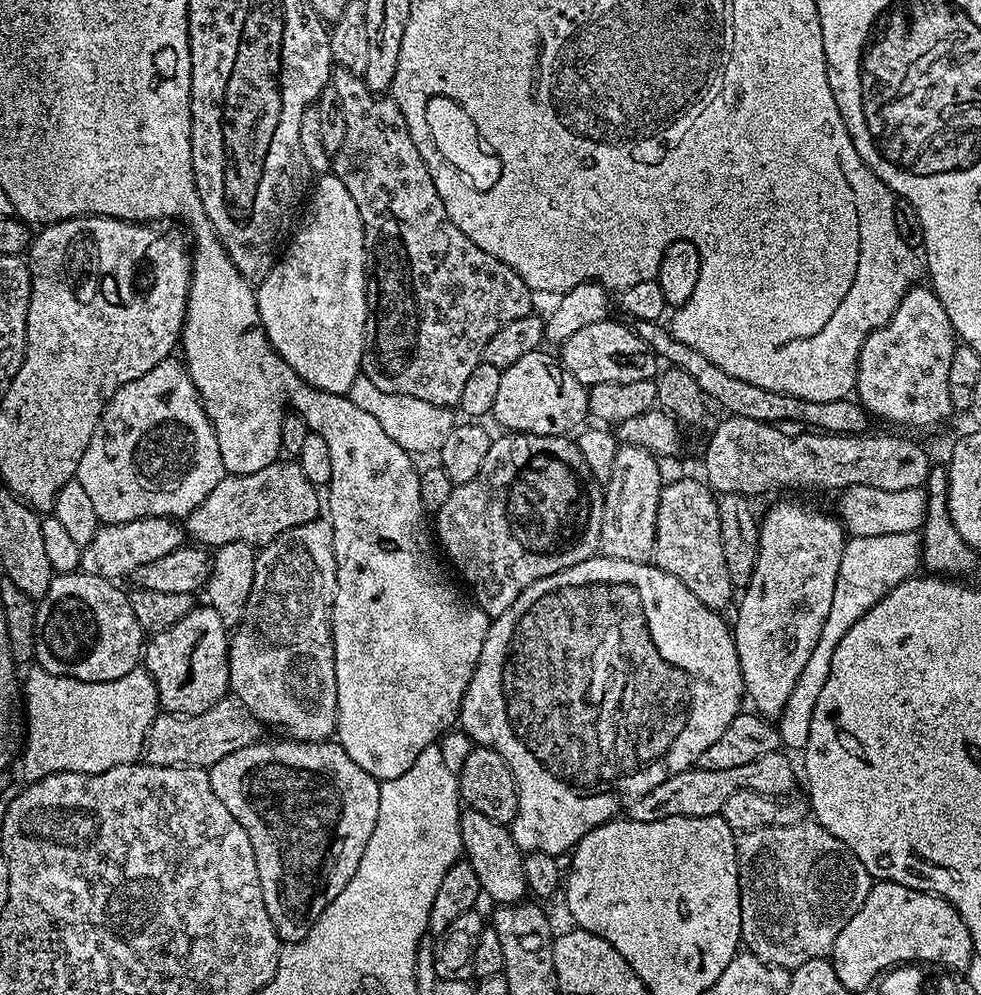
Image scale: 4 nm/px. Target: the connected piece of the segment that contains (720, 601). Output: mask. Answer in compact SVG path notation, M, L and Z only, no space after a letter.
M684 476L681 480L670 481L669 484L667 481L661 487L656 511L656 533L650 560L666 574L678 578L678 582L686 585L707 608L724 610L724 607L731 602L734 589L726 570L726 558L722 558L722 530L718 522L718 496L703 479L691 480L690 477Z

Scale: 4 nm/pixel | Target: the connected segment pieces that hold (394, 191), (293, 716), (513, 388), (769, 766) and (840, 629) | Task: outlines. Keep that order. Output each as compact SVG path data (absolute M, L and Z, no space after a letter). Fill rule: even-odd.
M345 70L335 73L334 86L346 114L346 142L342 142L334 154L334 175L350 190L350 198L354 198L364 223L368 321L364 331L364 357L360 363L362 374L370 378L378 390L386 390L386 394L406 394L410 398L422 398L422 402L434 402L434 406L452 408L460 403L468 371L482 363L486 342L490 342L502 326L533 315L534 293L506 262L486 254L486 250L473 244L450 222L446 206L442 206L442 198L438 198L434 190L434 182L395 100L370 91L363 75ZM412 300L416 303L416 345L413 348Z
M317 518L306 522L302 526L294 526L288 532L283 532L276 540L263 545L257 551L256 565L254 566L254 584L250 586L250 594L244 599L244 606L239 613L240 621L236 629L231 629L228 637L228 689L238 701L241 709L253 708L256 716L264 724L273 724L281 728L285 737L293 740L303 740L306 744L328 742L336 736L338 722L338 682L336 681L336 659L332 645L332 603L336 597L336 555L332 549L334 534L332 521L328 518Z
M537 350L501 371L491 415L496 416L502 429L529 436L562 436L571 433L571 428L579 429L579 424L586 420L588 388L580 384L555 355L552 356Z
M783 751L767 752L754 762L746 762L746 766L734 766L730 770L702 770L695 766L687 768L684 772L666 778L666 782L658 782L654 790L642 794L631 804L627 805L627 819L638 822L658 822L662 818L675 816L710 816L713 815L714 806L719 805L730 794L738 789L754 790L763 796L781 798L796 784L798 768L791 764Z
M916 532L854 536L845 543L844 552L840 556L838 578L834 582L834 596L830 598L830 612L822 622L822 634L810 654L810 659L806 661L802 674L798 674L798 682L790 694L790 702L786 702L778 718L780 744L785 749L802 750L806 746L810 738L810 718L814 718L814 706L818 706L822 688L830 678L834 650L838 650L842 638L846 638L846 632L883 596L890 594L890 590L909 579L915 573L912 571L916 567L919 569L921 564L920 537Z

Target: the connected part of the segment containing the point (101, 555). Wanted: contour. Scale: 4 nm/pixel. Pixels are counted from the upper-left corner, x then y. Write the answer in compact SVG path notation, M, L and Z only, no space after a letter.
M143 516L140 520L131 520L125 524L104 524L96 531L87 548L83 549L83 563L101 576L125 577L138 566L146 566L146 562L158 562L158 558L165 554L185 547L185 529L175 523L175 519L166 516Z

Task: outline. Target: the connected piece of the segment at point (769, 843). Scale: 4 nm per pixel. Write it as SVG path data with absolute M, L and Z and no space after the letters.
M815 819L800 820L797 824L777 823L743 833L736 842L736 860L740 863L740 935L742 944L763 964L789 970L802 962L825 959L831 953L842 926L858 914L862 902L874 883L872 876L858 862L846 845L838 842Z

